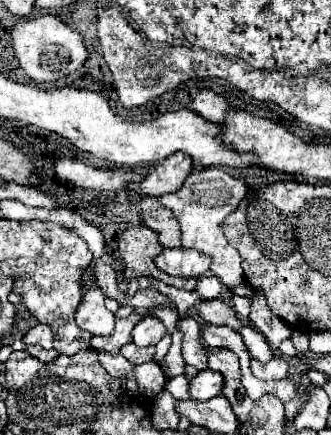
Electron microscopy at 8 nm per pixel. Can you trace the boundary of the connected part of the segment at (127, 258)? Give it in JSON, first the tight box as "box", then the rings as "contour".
{"box":[117,226,197,291],"contour":[[[135,226],[125,230],[117,240],[117,252],[125,262],[127,272],[135,272],[135,276],[155,278],[164,284],[171,284],[175,288],[192,291],[197,284],[197,278],[179,278],[163,274],[155,266],[155,256],[163,250],[161,242],[157,240],[157,232],[149,230],[147,226]]]}

